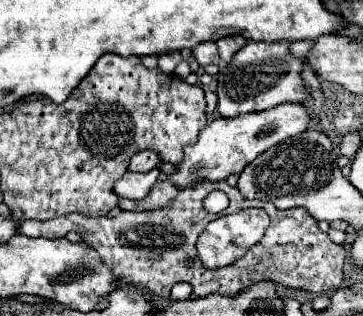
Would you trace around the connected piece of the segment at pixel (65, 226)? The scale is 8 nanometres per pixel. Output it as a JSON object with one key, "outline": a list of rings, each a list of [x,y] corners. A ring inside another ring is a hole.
{"outline":[[[202,182],[194,188],[180,190],[178,196],[164,208],[146,210],[146,212],[120,212],[114,218],[90,218],[86,214],[66,214],[62,218],[36,222],[22,220],[18,224],[18,234],[28,238],[62,238],[68,232],[78,232],[84,242],[92,244],[102,256],[104,264],[114,270],[122,284],[134,284],[150,290],[158,298],[166,298],[176,282],[188,282],[194,290],[194,296],[208,296],[212,292],[224,296],[238,296],[242,290],[248,290],[256,282],[272,280],[286,288],[306,290],[312,294],[332,294],[342,286],[342,266],[346,260],[346,248],[334,244],[326,232],[318,228],[314,216],[304,208],[278,210],[272,202],[248,200],[240,194],[238,188],[228,186],[226,182]],[[212,190],[222,190],[230,198],[230,206],[224,214],[238,212],[242,208],[264,208],[270,214],[270,226],[262,240],[254,244],[238,262],[230,266],[208,270],[202,266],[202,260],[196,252],[196,240],[202,230],[216,218],[204,210],[204,198]]]}

